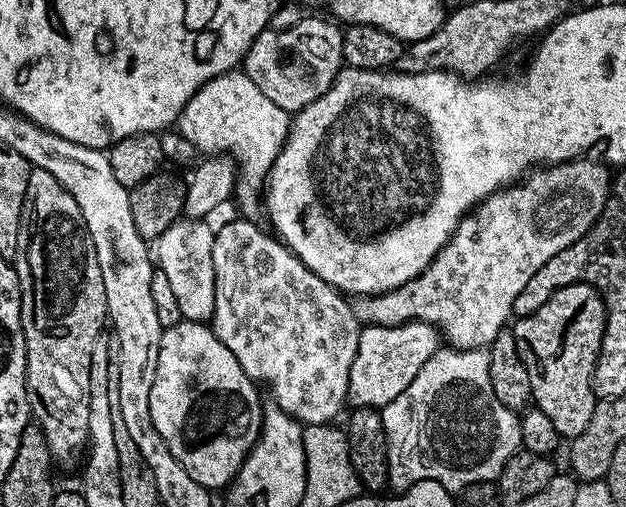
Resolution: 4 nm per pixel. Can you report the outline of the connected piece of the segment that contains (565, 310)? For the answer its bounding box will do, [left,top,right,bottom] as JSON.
[511,284,605,438]

